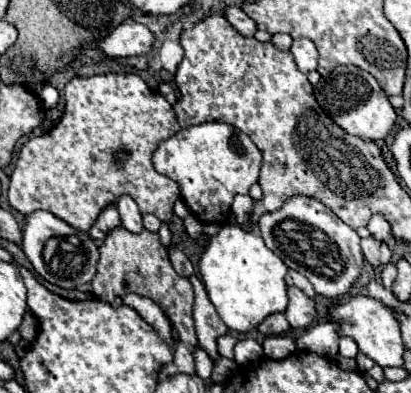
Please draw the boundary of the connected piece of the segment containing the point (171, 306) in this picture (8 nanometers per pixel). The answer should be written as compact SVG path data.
M124 227L114 229L104 245L100 247L98 271L92 279L92 291L100 301L112 303L116 297L126 293L140 293L160 303L170 323L176 327L178 343L174 347L174 361L160 371L160 377L174 377L174 373L196 373L194 369L194 349L198 349L198 339L194 331L192 305L194 305L194 289L186 277L180 277L168 259L168 249L160 243L158 233L142 231L140 235L130 233Z

